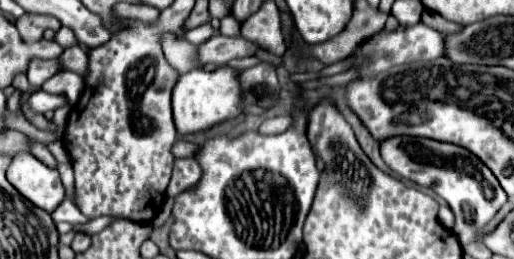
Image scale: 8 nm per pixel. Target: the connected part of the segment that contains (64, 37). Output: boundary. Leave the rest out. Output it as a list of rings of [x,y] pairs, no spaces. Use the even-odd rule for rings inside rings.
[[[65,26],[55,34],[53,40],[55,40],[59,46],[63,46],[63,48],[69,48],[69,46],[77,44],[77,40],[73,38],[73,34],[69,34],[69,28],[65,28]]]

